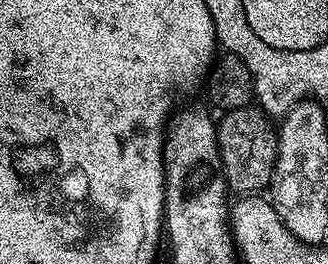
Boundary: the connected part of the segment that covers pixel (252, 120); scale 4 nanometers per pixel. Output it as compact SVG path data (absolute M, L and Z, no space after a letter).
M248 105L226 112L222 118L215 128L215 141L219 146L219 166L228 188L232 192L239 191L235 193L240 196L270 188L271 170L275 168L277 135L274 130L267 131L268 116L258 106Z

